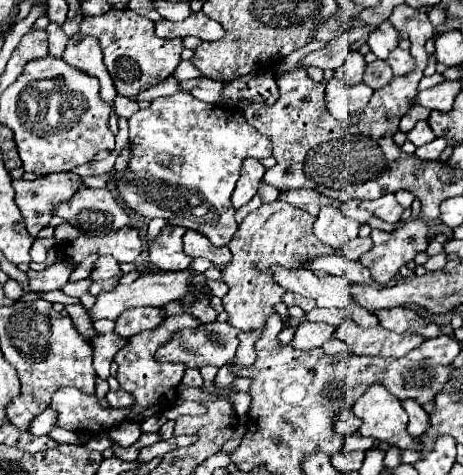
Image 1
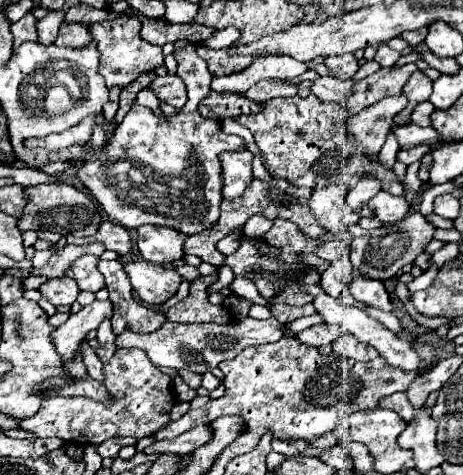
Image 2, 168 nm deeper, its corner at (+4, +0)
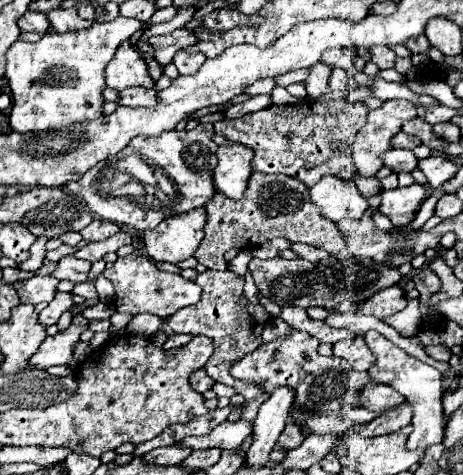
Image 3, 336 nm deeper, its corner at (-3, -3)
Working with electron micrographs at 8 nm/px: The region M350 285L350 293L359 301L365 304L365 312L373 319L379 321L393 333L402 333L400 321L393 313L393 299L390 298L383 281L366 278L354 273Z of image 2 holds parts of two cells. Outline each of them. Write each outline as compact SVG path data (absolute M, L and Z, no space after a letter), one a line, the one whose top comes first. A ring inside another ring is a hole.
M354 273L353 281L350 285L350 293L365 306L375 307L386 312L393 312L393 299L390 298L383 281L366 278L358 273Z
M365 306L364 310L367 312L367 315L370 315L373 319L379 321L379 323L383 324L390 331L393 331L393 333L402 333L400 321L397 316L395 316L395 313L386 312L371 306Z

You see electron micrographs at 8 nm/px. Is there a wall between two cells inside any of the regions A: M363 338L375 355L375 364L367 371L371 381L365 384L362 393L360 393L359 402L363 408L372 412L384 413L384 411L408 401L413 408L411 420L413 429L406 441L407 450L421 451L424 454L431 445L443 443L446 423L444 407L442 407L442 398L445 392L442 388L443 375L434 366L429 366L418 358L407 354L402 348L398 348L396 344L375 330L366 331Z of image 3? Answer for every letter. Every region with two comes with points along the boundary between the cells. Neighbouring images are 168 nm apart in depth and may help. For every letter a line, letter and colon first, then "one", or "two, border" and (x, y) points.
A: two, border (371, 381), (388, 383), (405, 400)

